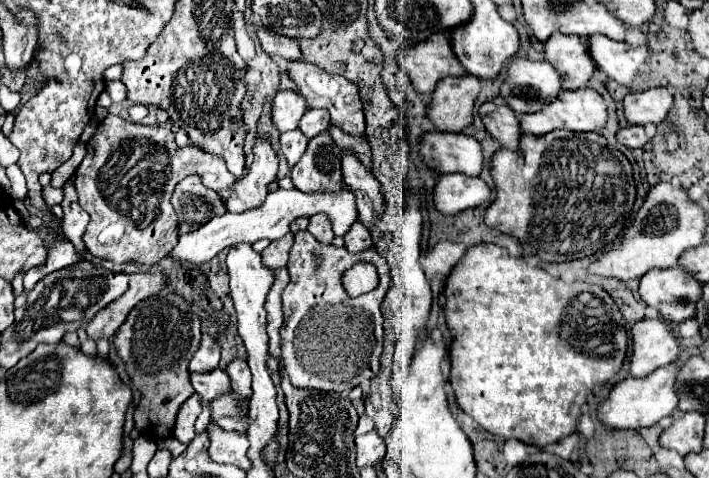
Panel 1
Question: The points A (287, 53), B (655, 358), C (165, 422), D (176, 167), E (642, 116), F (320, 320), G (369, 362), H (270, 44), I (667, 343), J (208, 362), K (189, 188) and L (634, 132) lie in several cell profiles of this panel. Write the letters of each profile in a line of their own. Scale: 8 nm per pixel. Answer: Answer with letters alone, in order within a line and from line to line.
A H
B I
C
D
E
F G
J
K
L

